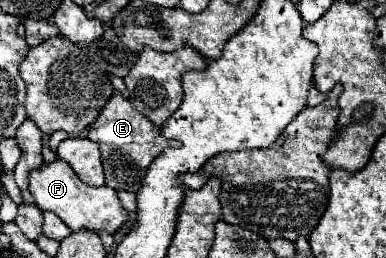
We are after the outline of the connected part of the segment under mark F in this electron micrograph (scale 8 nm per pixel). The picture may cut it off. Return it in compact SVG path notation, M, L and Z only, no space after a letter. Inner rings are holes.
M56 160L54 164L44 164L40 170L30 172L30 192L42 212L54 212L66 226L70 226L74 232L88 228L92 232L108 232L114 234L126 220L128 212L122 208L118 200L118 192L108 186L88 186L74 176L74 170L64 162Z

